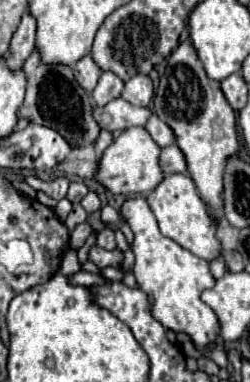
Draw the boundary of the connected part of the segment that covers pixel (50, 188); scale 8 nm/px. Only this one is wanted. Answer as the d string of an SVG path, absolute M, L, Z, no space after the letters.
M29 175L25 181L27 181L35 191L43 191L45 195L49 195L49 197L55 199L55 201L65 199L67 189L69 189L69 181L67 181L65 177L57 177L57 179L53 179L53 181L43 181L43 179L39 179L39 177Z

